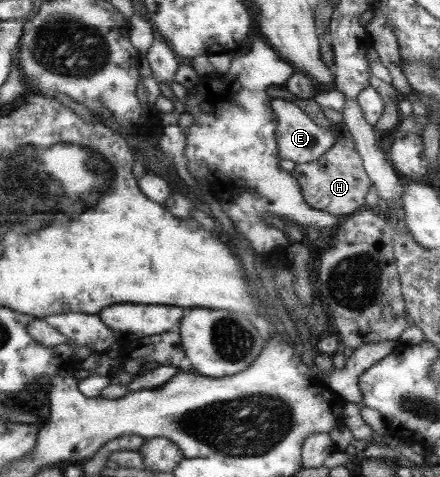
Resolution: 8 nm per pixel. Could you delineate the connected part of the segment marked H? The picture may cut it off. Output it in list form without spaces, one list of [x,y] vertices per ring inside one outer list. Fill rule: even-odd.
[[[343,134],[316,161],[295,164],[291,175],[299,184],[304,202],[310,208],[342,218],[350,216],[365,203],[364,197],[371,186],[365,175],[361,157],[354,148],[354,140],[347,134]]]

